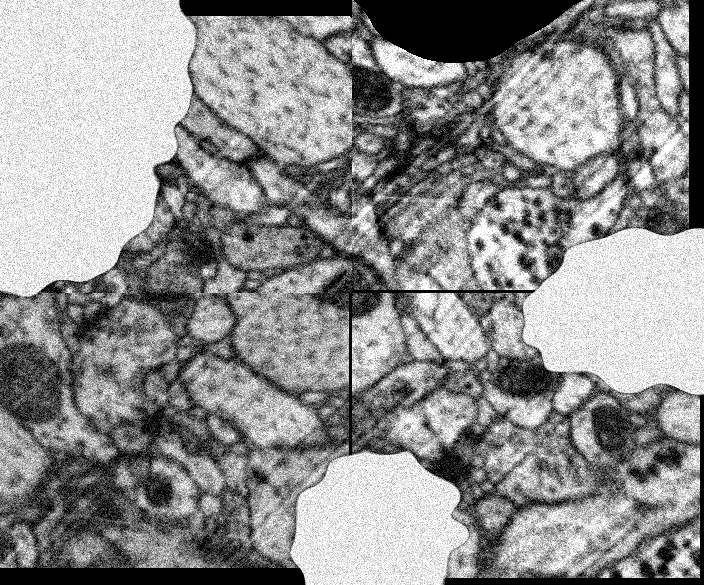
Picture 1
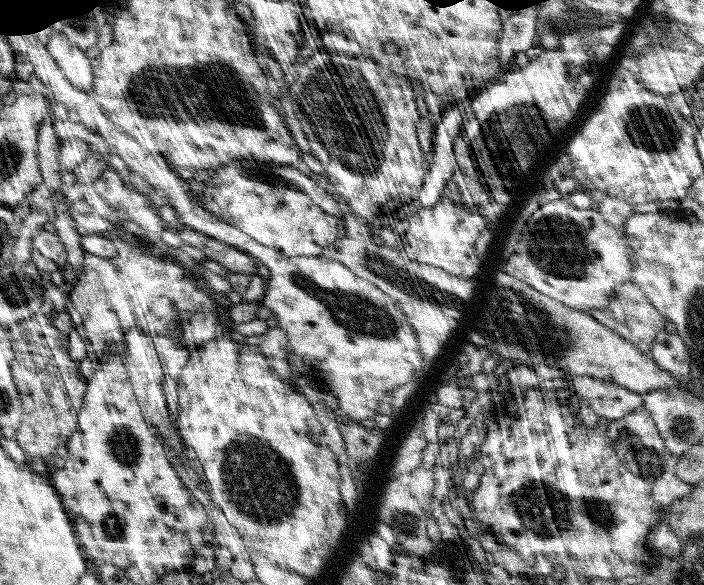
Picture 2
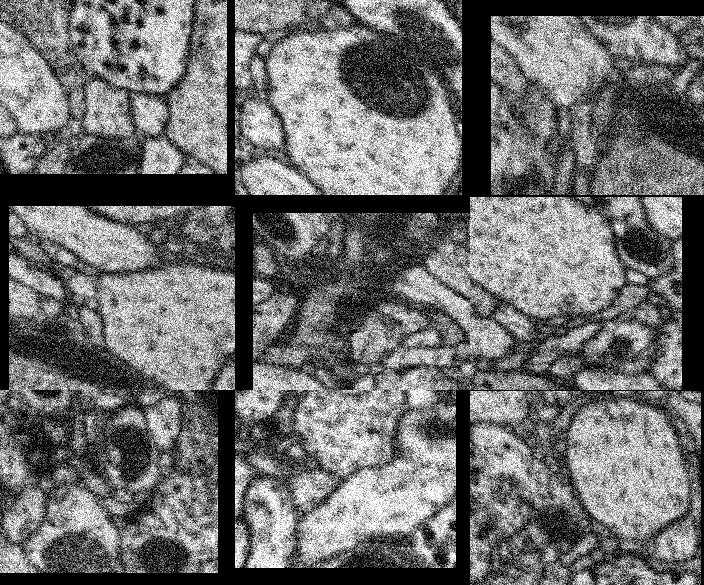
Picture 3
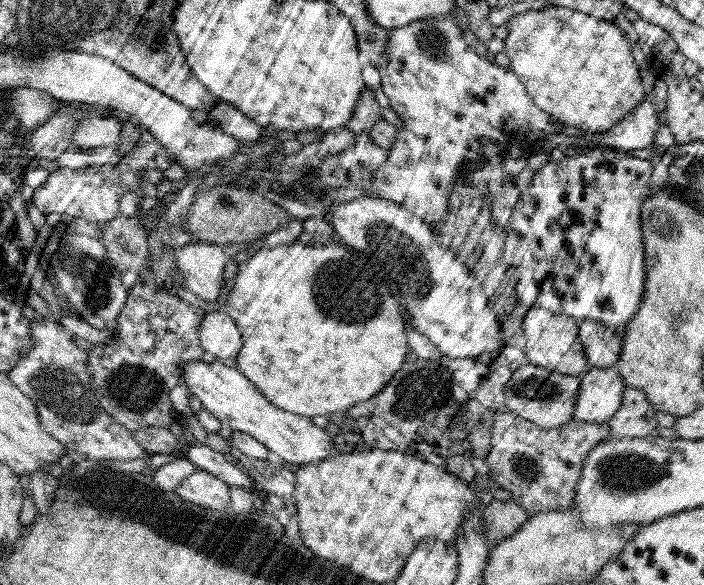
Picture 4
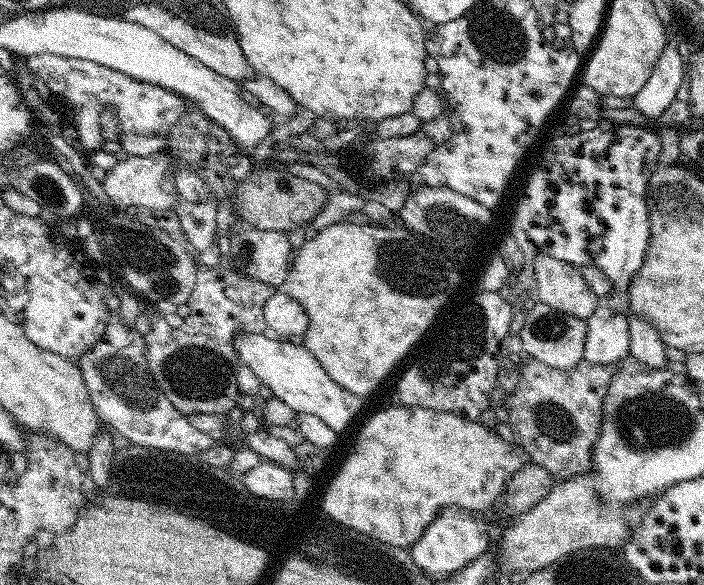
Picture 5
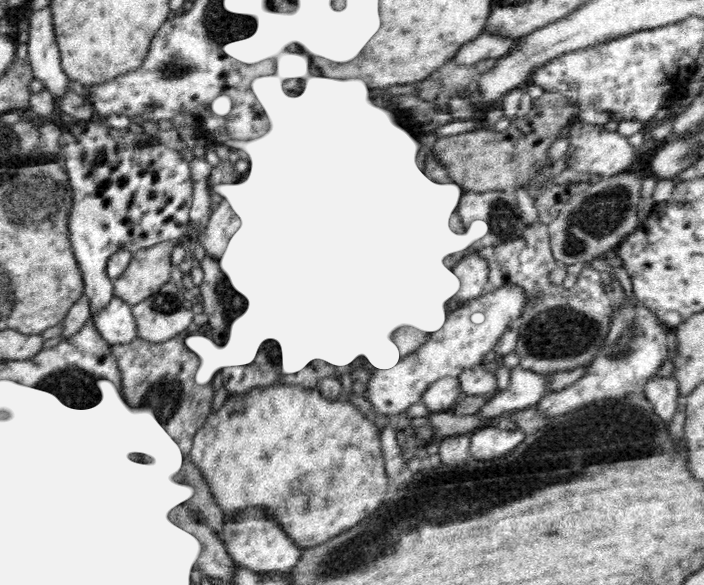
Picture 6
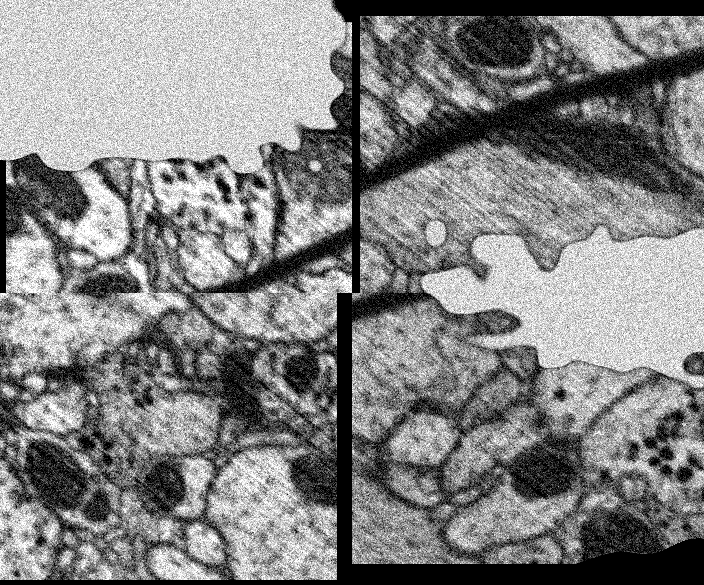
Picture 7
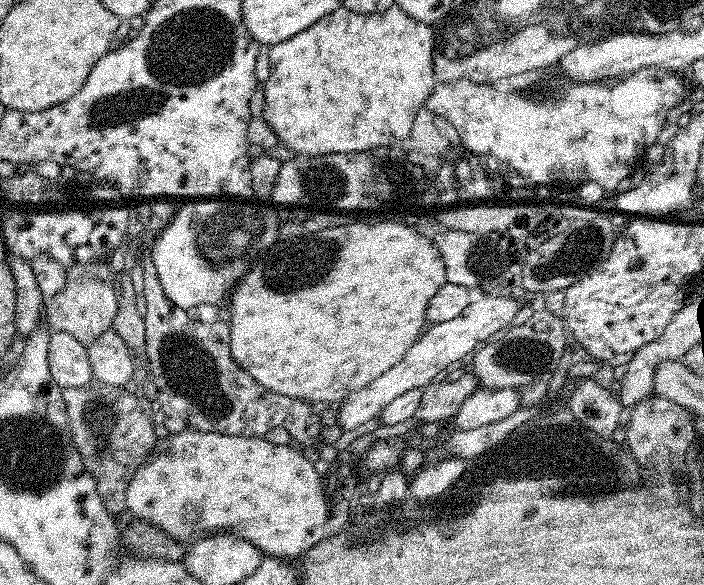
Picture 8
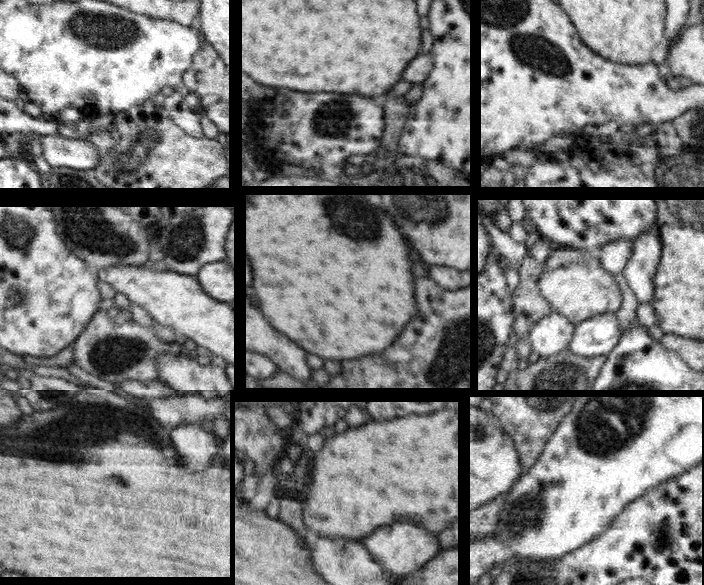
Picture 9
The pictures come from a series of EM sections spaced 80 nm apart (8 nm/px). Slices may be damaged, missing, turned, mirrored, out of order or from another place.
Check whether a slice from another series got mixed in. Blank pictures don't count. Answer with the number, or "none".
2

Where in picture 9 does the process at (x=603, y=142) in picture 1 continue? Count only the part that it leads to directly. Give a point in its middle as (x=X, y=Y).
(x=617, y=6)

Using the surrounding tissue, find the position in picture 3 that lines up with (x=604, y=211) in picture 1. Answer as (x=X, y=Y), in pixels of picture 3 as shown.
(x=688, y=582)

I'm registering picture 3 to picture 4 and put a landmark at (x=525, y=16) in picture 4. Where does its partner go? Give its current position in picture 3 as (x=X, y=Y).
(x=581, y=405)

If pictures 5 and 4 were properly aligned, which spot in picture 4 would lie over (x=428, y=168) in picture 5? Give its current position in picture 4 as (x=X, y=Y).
(x=369, y=184)

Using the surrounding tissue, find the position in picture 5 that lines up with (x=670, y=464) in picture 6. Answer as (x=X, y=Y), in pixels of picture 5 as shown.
(x=93, y=505)

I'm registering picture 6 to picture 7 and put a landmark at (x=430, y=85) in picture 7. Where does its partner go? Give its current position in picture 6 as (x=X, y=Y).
(x=643, y=367)

